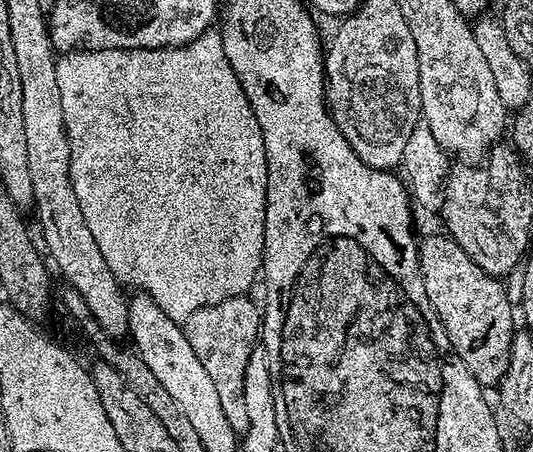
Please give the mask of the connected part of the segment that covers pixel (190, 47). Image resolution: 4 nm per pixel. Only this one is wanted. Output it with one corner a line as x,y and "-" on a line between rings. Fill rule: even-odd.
211,30
200,34
192,42
180,48
117,48
99,52
75,52
69,57
70,72
59,71
60,106
64,110
64,126
70,147
70,177
72,190
80,201
84,222
96,238
104,262
123,286
131,284
139,293
151,296
156,306
173,320
184,322
196,310
224,302
233,296
249,293
254,279
259,279
264,250
264,214
266,213
266,155
264,138
260,134
260,122
252,114
252,106
232,70
228,58
224,58
221,35

